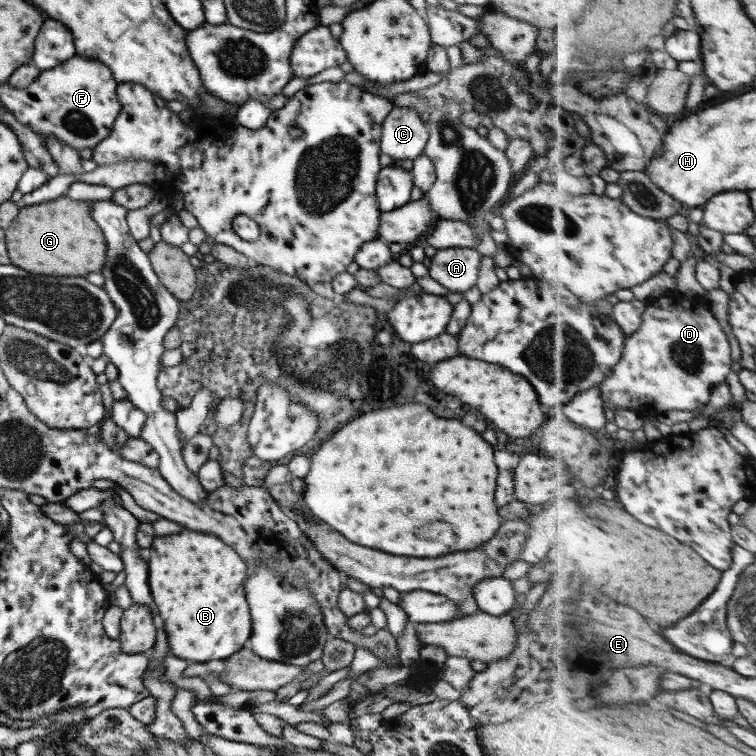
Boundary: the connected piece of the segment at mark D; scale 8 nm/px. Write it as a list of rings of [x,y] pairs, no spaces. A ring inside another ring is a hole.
[[[691,297],[680,304],[647,305],[642,325],[637,332],[626,337],[623,352],[613,374],[599,386],[603,400],[619,410],[695,410],[711,400],[711,392],[723,384],[732,371],[732,344],[728,333],[703,298]]]

